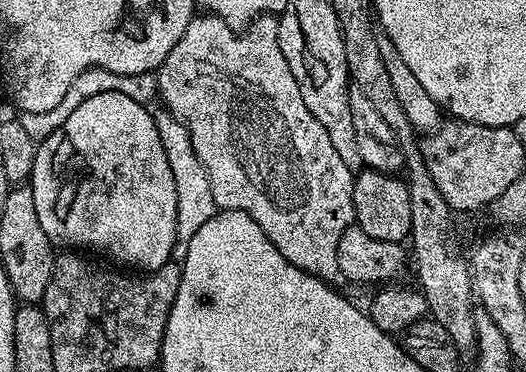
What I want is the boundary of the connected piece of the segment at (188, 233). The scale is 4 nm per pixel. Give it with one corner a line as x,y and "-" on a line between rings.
168,111
156,114
159,127
159,139
163,139
163,151
167,151
167,163
171,163
171,176
175,178
175,195
177,196
177,238
173,248
172,260
180,263
187,259
187,247
191,247
191,238
195,231
207,223
219,212
215,203
215,195
211,195
211,179
207,179
207,171
195,155
195,147
191,143
191,135
182,121

